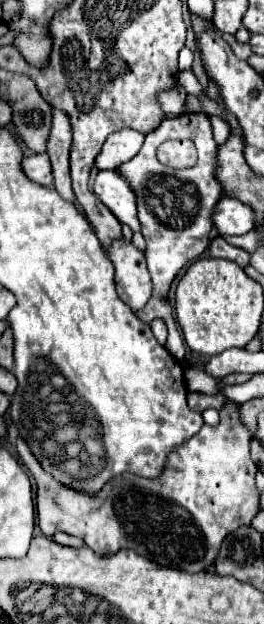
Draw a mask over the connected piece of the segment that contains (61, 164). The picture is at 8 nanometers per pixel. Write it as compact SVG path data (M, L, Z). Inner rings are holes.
M53 109L53 129L49 135L47 155L51 157L57 193L65 201L75 203L75 195L71 189L71 177L69 177L69 147L71 147L71 127L67 123L67 115L63 115L63 111L59 109Z

